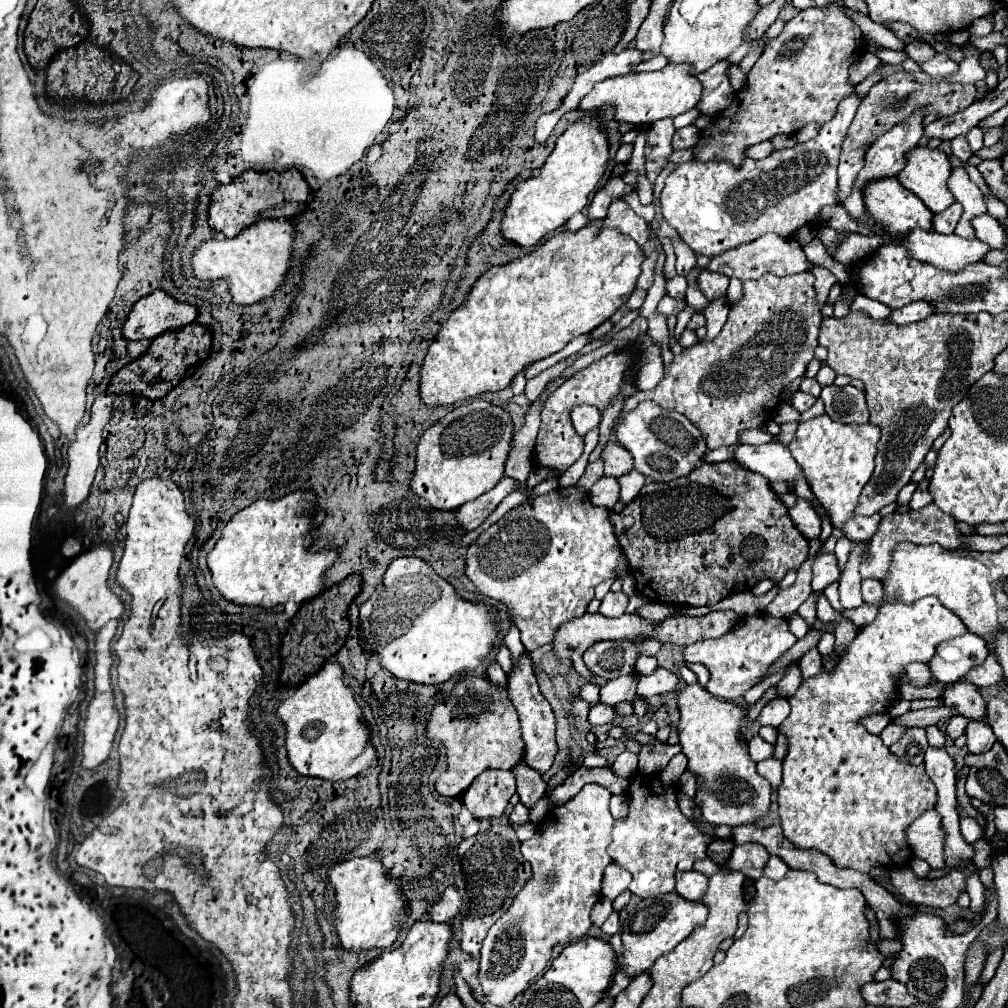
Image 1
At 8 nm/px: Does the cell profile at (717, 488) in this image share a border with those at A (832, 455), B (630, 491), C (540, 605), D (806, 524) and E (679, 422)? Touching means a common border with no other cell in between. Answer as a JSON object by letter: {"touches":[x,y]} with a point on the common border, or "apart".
{"A":"apart","B":{"touches":[637,493]},"C":{"touches":[613,531]},"D":{"touches":[796,526]},"E":{"touches":[676,478]}}

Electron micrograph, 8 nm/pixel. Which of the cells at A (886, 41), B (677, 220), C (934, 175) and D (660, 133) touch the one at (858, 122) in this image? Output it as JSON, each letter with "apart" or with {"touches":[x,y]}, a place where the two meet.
{"A":"apart","B":{"touches":[840,150]},"C":"apart","D":"apart"}

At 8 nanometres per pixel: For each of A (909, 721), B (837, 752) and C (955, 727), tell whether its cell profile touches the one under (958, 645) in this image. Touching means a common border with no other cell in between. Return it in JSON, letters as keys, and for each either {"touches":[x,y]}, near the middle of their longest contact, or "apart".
{"A":"apart","B":{"touches":[943,642]},"C":"apart"}

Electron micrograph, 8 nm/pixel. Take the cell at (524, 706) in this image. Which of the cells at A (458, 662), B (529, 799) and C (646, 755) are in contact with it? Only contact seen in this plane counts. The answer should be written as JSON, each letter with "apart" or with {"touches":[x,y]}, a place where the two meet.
{"A":"apart","B":{"touches":[532,768]},"C":"apart"}

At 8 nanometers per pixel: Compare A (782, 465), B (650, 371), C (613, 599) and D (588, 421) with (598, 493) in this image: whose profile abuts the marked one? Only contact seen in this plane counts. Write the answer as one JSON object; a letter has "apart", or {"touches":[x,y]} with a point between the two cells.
{"A":"apart","B":"apart","C":"apart","D":"apart"}

